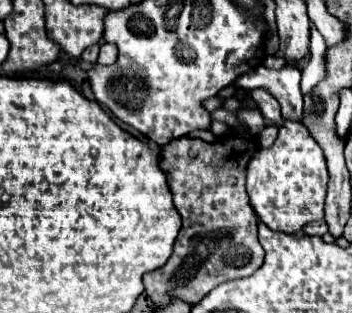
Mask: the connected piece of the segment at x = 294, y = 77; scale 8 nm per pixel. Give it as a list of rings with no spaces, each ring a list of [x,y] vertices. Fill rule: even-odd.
[[[285,63],[281,69],[269,69],[259,65],[249,73],[235,79],[235,87],[251,91],[251,89],[265,89],[271,93],[279,105],[285,119],[301,121],[303,111],[303,95],[299,91],[301,69],[295,63]]]

